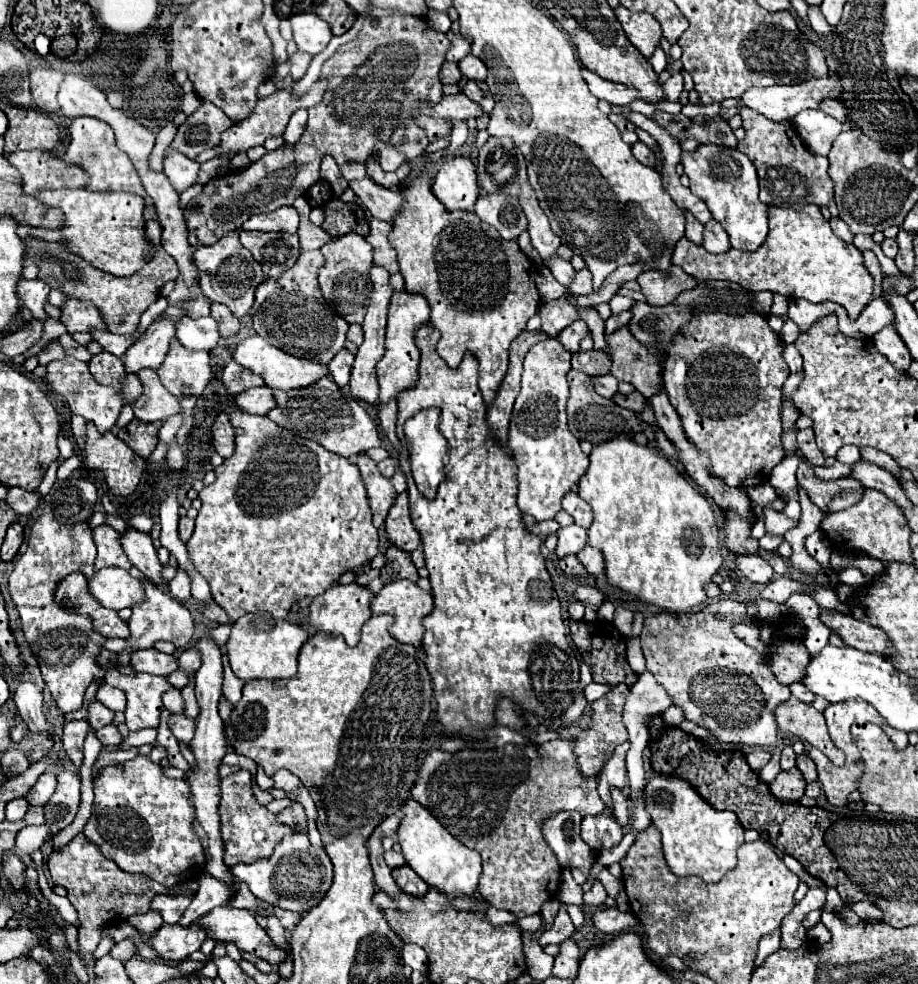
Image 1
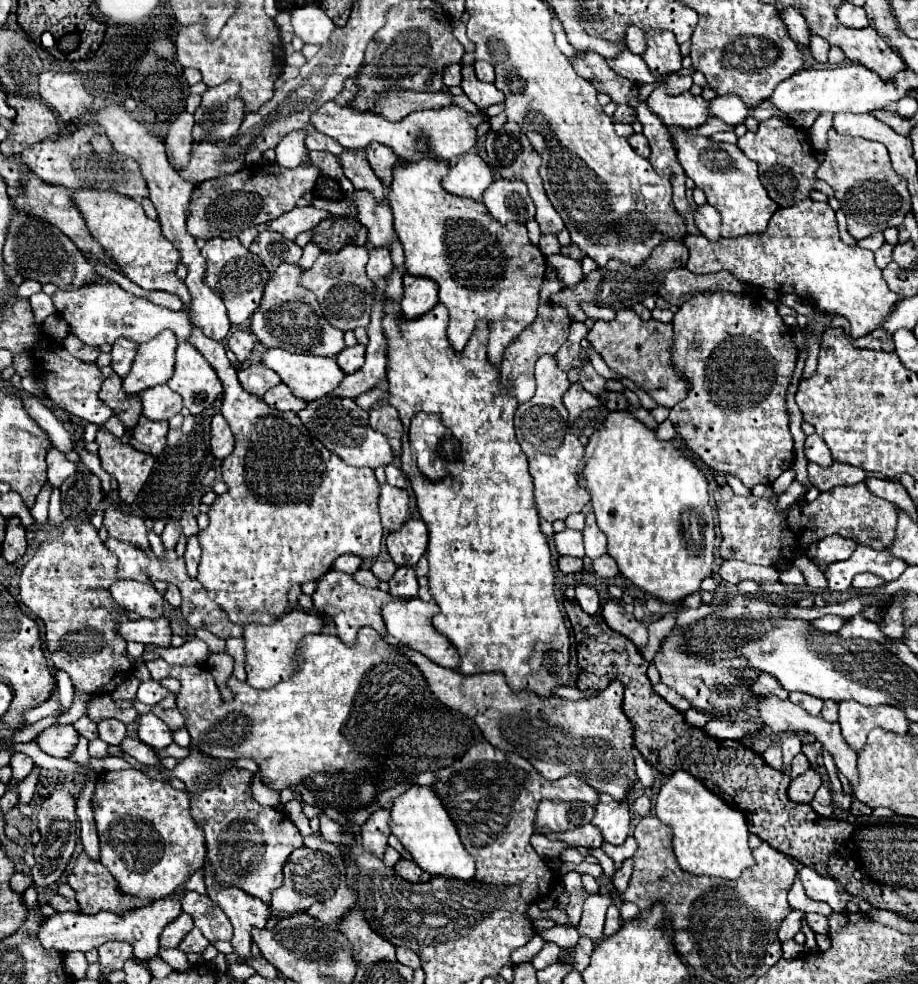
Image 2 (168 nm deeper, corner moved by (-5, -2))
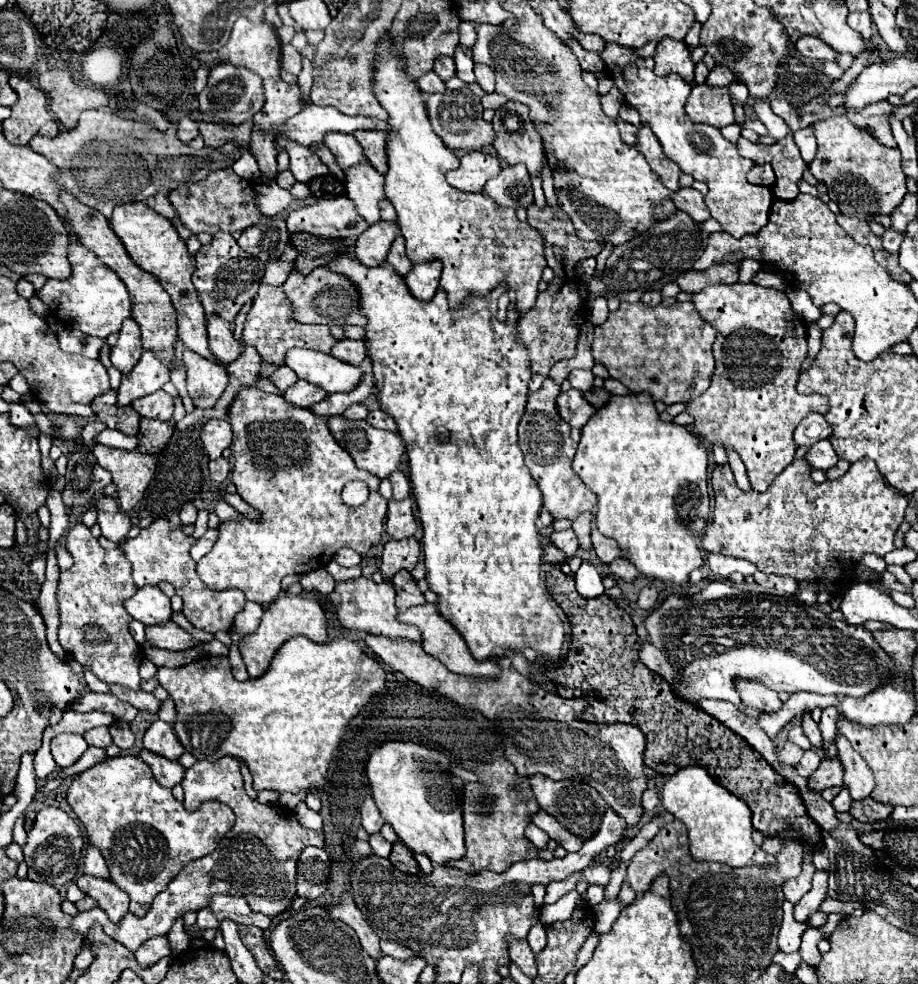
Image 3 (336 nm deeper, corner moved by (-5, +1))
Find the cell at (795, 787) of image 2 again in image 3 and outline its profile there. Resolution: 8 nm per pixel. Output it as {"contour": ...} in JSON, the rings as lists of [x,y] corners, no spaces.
{"contour":[[[824,757],[820,767],[814,771],[814,775],[808,781],[808,787],[814,791],[824,791],[828,787],[834,785],[842,785],[842,775],[844,775],[844,767],[840,765],[840,759],[828,759]]]}

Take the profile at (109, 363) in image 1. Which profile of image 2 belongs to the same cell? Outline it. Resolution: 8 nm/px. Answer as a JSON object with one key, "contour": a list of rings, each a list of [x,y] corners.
{"contour":[[[112,372],[100,390],[100,400],[110,406],[114,410],[114,414],[124,422],[126,428],[134,428],[140,412],[142,412],[142,404],[140,404],[140,396],[128,396],[122,390],[122,378],[116,376],[116,372]]]}

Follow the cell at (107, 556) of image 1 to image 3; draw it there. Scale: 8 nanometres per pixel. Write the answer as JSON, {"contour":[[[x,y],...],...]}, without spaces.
{"contour":[[[156,519],[148,529],[144,529],[136,539],[130,539],[122,545],[126,557],[132,563],[132,577],[138,587],[146,585],[158,585],[160,581],[168,581],[174,585],[176,595],[182,597],[184,607],[182,613],[186,619],[204,631],[218,633],[218,631],[228,631],[236,613],[244,607],[246,597],[238,589],[228,589],[228,591],[212,591],[208,589],[198,573],[196,573],[196,561],[190,557],[190,547],[196,543],[194,537],[188,537],[182,533],[182,529],[174,529],[168,519]]]}

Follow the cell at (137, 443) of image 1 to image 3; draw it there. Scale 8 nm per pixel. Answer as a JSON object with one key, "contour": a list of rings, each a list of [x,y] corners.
{"contour":[[[142,419],[140,421],[140,433],[138,433],[140,451],[142,453],[160,453],[166,447],[168,439],[172,437],[174,427],[176,427],[176,423],[172,419],[170,421]]]}

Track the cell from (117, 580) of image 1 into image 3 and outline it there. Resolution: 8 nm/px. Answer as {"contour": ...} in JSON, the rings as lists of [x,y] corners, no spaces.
{"contour":[[[158,587],[138,589],[138,593],[124,603],[124,607],[132,619],[144,623],[146,627],[166,625],[172,615],[170,597],[166,597]]]}

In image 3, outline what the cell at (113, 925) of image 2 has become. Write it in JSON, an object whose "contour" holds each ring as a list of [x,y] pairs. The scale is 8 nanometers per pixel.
{"contour":[[[226,755],[216,763],[208,761],[196,761],[184,775],[182,783],[184,787],[184,807],[190,811],[198,809],[202,801],[220,801],[226,803],[234,815],[236,825],[230,829],[220,845],[206,857],[200,857],[196,861],[190,861],[178,877],[162,891],[156,901],[152,903],[146,917],[138,919],[132,913],[120,921],[120,925],[114,925],[106,913],[96,907],[86,913],[78,913],[72,923],[72,931],[80,933],[82,937],[88,935],[92,923],[100,923],[104,927],[104,933],[112,937],[114,941],[122,943],[124,947],[136,951],[146,939],[156,935],[166,935],[170,927],[174,925],[178,915],[184,915],[186,911],[200,911],[202,907],[212,901],[216,895],[238,895],[244,897],[250,905],[250,909],[276,917],[284,911],[290,911],[294,899],[296,899],[296,863],[300,853],[306,847],[324,847],[324,833],[306,829],[298,823],[292,809],[282,805],[262,805],[258,801],[252,801],[244,791],[244,781],[240,773],[240,763],[236,757]]]}

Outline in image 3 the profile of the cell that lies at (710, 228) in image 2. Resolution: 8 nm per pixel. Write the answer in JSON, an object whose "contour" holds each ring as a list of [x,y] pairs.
{"contour":[[[680,187],[678,191],[674,191],[672,193],[672,201],[674,201],[674,205],[678,209],[686,211],[698,223],[710,219],[710,211],[704,205],[704,197],[696,189],[692,189],[692,187]]]}

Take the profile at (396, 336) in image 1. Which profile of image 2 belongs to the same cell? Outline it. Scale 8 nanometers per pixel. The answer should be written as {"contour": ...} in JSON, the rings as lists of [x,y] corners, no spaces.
{"contour":[[[404,274],[404,298],[400,302],[404,320],[420,318],[428,310],[432,310],[436,302],[438,302],[438,288],[432,280]]]}

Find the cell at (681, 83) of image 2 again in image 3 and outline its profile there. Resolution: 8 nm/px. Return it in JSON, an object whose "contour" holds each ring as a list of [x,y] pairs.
{"contour":[[[606,43],[600,59],[604,61],[626,103],[640,113],[640,123],[650,127],[652,133],[658,137],[666,157],[674,161],[682,173],[690,173],[696,181],[704,181],[708,185],[708,195],[704,197],[704,201],[712,217],[724,227],[724,231],[736,239],[748,233],[758,233],[760,227],[768,223],[772,193],[768,187],[750,185],[746,181],[746,173],[754,167],[754,163],[740,157],[736,145],[726,141],[720,135],[720,129],[706,123],[694,123],[690,121],[690,117],[686,117],[684,105],[692,85],[688,85],[676,73],[658,77],[654,73],[652,57],[640,57],[636,55],[636,51],[624,45]]]}

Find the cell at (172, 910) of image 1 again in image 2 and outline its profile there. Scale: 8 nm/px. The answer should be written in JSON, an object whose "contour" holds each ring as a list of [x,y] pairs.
{"contour":[[[186,892],[182,898],[182,912],[192,916],[196,928],[214,944],[218,940],[232,940],[232,924],[228,916],[206,894]]]}

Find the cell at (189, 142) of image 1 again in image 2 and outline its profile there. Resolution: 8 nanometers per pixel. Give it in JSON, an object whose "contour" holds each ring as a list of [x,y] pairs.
{"contour":[[[224,82],[216,88],[208,88],[202,94],[200,108],[194,112],[194,142],[218,142],[236,136],[244,114],[236,82]]]}

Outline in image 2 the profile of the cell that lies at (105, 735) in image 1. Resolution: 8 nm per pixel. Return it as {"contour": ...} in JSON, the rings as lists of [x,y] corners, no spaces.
{"contour":[[[124,738],[122,744],[120,744],[120,748],[126,754],[130,754],[132,758],[136,758],[138,762],[142,762],[142,764],[160,764],[160,760],[156,758],[154,750],[148,748],[148,744],[144,744],[144,742],[136,740],[136,738]]]}

